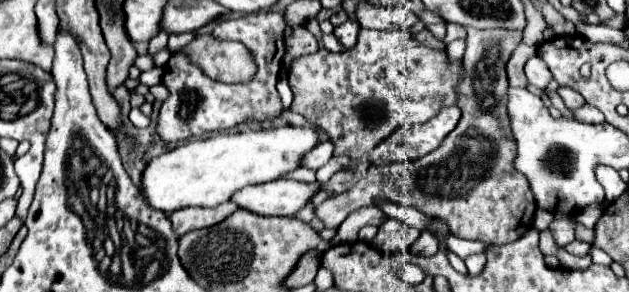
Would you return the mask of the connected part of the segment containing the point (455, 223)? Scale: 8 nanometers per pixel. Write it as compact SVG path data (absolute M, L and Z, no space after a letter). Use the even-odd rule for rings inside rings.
M464 29L468 35L468 49L462 59L464 81L460 83L458 93L462 119L456 129L426 157L412 163L370 167L368 175L362 177L350 191L332 195L320 203L314 213L328 229L340 225L348 213L358 207L372 205L376 197L396 203L402 201L402 205L416 207L428 217L440 217L448 223L452 235L468 241L504 245L520 239L530 229L530 219L534 219L536 213L536 199L528 187L528 179L524 179L512 163L512 159L516 159L516 141L512 139L512 125L508 119L510 85L506 73L506 63L522 41L522 31Z

